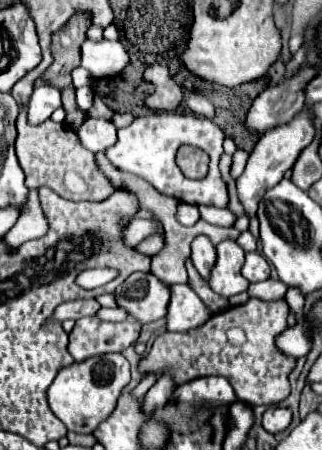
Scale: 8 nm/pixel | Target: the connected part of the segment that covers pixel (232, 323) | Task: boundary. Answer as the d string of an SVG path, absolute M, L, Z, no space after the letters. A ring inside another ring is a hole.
M249 299L245 305L229 307L215 313L201 327L189 333L161 333L151 351L139 361L139 371L143 375L169 375L175 385L183 385L197 377L221 375L229 379L235 395L245 405L275 405L289 395L289 373L295 367L295 359L283 355L275 347L275 335L287 327L289 305L283 301L261 301ZM239 327L245 331L247 341L243 345L233 345L227 339L227 329Z

